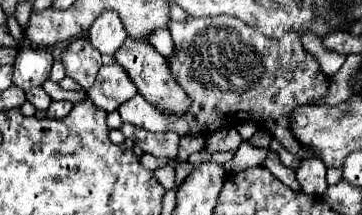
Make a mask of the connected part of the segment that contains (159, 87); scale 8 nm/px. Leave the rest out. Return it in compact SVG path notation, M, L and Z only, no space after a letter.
M127 37L125 43L121 45L121 49L117 49L115 59L117 59L119 65L123 65L123 69L127 71L127 75L131 77L131 81L135 83L139 93L143 97L147 97L153 105L161 107L167 113L185 113L187 111L191 99L185 95L185 91L171 77L165 57L147 39L145 41L137 41L133 37Z

